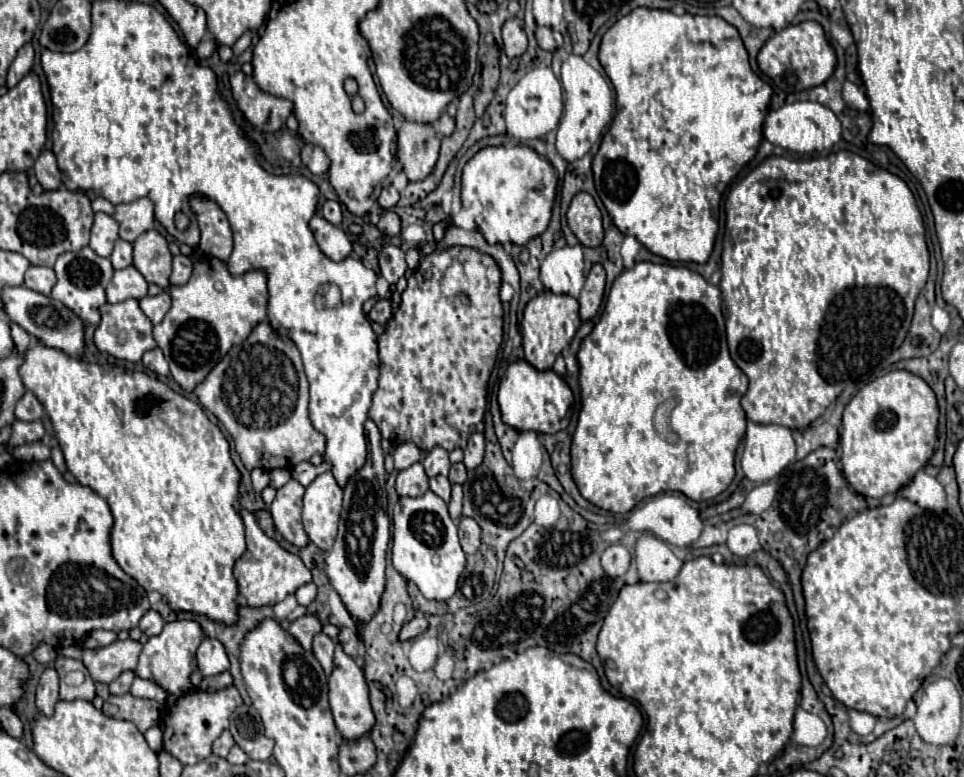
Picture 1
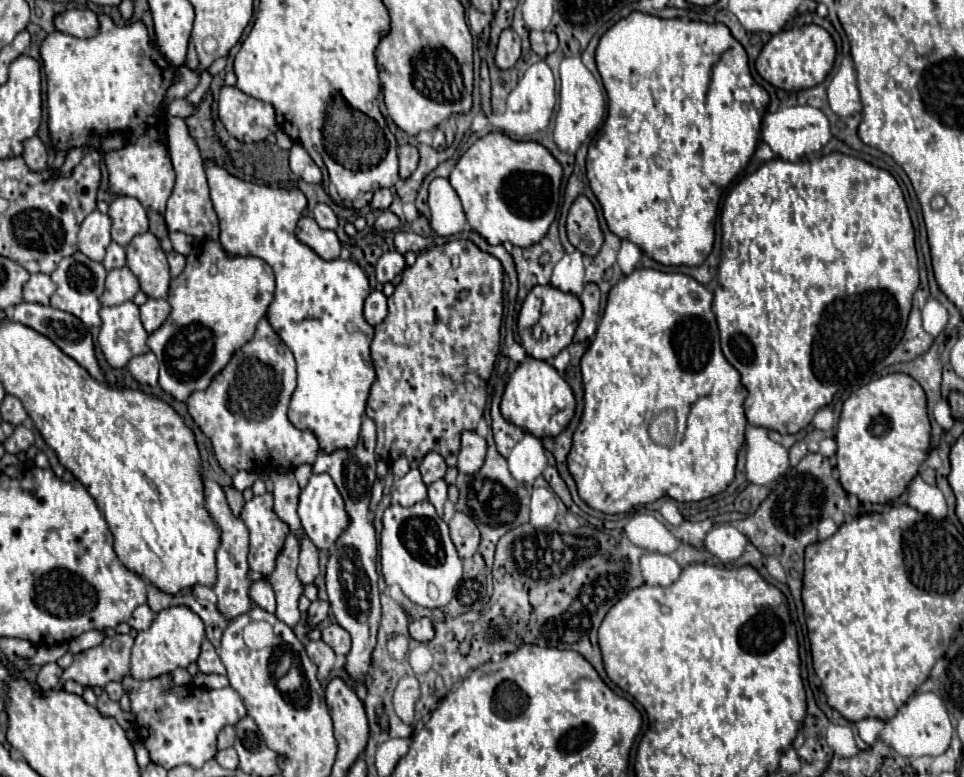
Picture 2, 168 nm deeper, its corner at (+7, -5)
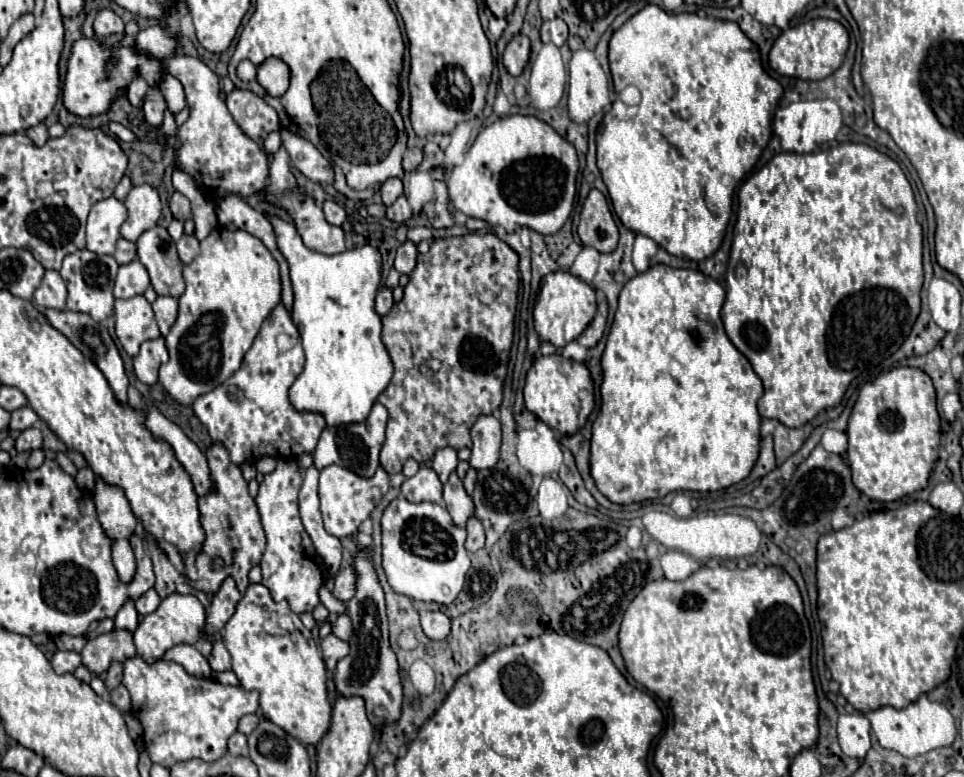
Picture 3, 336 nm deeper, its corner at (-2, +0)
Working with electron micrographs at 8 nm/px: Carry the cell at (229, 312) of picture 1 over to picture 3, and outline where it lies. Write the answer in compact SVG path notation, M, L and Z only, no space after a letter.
M216 227L200 241L200 255L184 265L186 291L178 299L180 313L172 325L166 347L170 361L160 367L160 383L180 405L192 401L238 371L262 321L280 303L280 271L264 243L248 231Z

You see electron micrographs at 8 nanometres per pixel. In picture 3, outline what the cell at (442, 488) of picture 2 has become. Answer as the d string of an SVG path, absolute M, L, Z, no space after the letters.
M452 473L448 483L444 485L444 503L452 517L452 523L456 527L466 527L468 519L474 515L474 501L466 493L462 479L456 473Z

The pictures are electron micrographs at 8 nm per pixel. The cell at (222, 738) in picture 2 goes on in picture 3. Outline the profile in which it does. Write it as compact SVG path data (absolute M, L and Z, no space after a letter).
M244 715L244 717L240 719L240 723L238 723L238 731L244 733L244 735L250 735L250 733L256 729L258 721L260 721L258 715Z

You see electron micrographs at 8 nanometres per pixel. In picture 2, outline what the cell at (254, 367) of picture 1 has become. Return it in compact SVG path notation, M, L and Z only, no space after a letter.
M263 318L253 338L233 354L219 374L215 374L209 388L193 392L187 400L189 414L211 440L219 466L229 476L235 476L239 470L259 474L281 468L295 470L301 464L313 464L319 454L315 434L297 430L287 418L291 396L297 386L293 354L281 354L269 338L277 338L277 334Z

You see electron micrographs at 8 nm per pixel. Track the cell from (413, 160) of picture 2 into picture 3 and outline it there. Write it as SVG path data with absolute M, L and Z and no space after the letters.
M414 147L414 149L408 149L408 151L404 153L402 167L404 167L404 171L406 171L406 173L408 173L408 171L414 171L420 163L422 163L422 149Z

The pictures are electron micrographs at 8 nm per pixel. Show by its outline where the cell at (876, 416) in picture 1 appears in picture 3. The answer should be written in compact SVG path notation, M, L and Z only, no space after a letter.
M896 367L860 389L848 421L848 463L858 491L876 501L896 501L926 489L940 447L940 415L932 379L914 367Z

